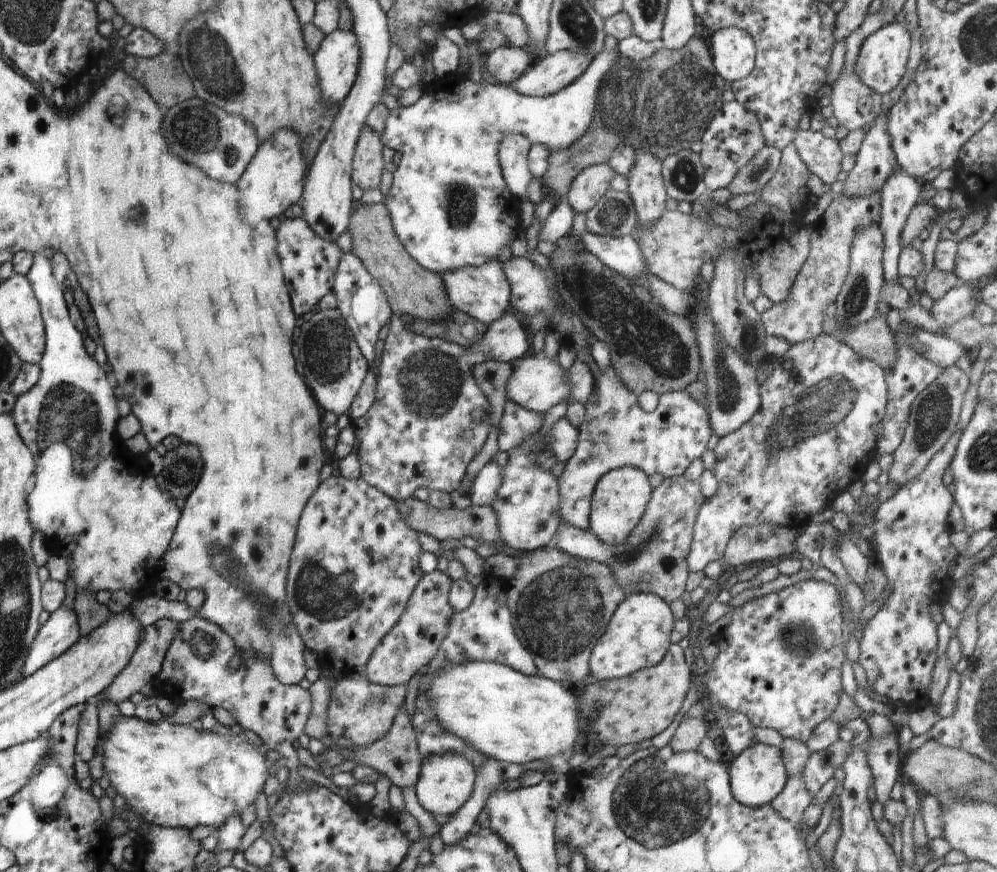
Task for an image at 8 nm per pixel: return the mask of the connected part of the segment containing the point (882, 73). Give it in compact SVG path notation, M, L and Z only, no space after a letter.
M892 21L866 37L858 58L851 63L851 66L868 88L879 95L886 95L899 83L899 80L902 80L906 72L910 47L911 34L908 28Z

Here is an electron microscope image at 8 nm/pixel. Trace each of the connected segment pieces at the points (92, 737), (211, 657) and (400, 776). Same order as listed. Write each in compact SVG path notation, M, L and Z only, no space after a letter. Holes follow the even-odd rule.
M94 699L89 704L86 703L84 708L81 712L75 749L76 758L88 762L96 754L100 729L98 725L98 709L94 704Z
M192 617L179 623L174 640L166 651L162 668L156 678L160 692L179 692L184 700L202 701L212 708L226 709L237 720L237 726L260 736L267 750L278 752L290 766L285 788L306 788L306 780L298 774L296 739L305 732L310 716L311 696L299 685L285 685L277 679L268 659L252 657L239 649L236 643L216 623ZM232 658L240 658L236 670L228 668Z
M404 705L398 709L394 722L384 738L365 747L354 747L350 760L353 759L360 765L368 765L376 769L388 779L391 784L401 789L409 789L415 786L420 776L422 758L418 750L417 738L414 727Z

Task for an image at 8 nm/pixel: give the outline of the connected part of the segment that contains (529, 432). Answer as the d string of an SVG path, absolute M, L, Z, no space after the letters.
M507 400L499 422L499 435L497 436L499 450L508 453L517 446L519 447L538 433L543 422L542 413L529 411Z

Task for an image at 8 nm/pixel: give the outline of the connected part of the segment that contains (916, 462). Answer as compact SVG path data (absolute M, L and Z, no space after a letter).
M955 364L946 367L915 399L902 442L893 452L893 463L888 470L889 482L902 486L925 470L929 460L947 443L957 429L964 393L969 385L969 373Z

